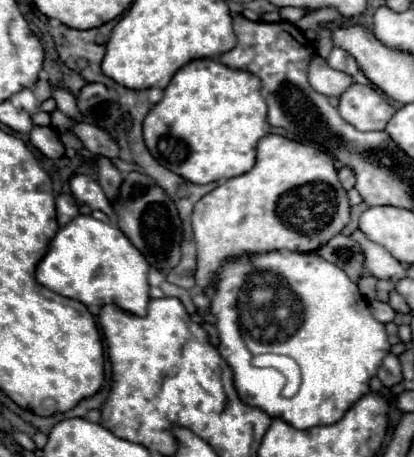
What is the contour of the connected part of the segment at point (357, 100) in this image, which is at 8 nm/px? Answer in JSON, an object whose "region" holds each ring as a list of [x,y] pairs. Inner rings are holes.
{"region":[[[352,83],[340,95],[338,111],[358,131],[378,131],[386,127],[396,109],[370,85]]]}

